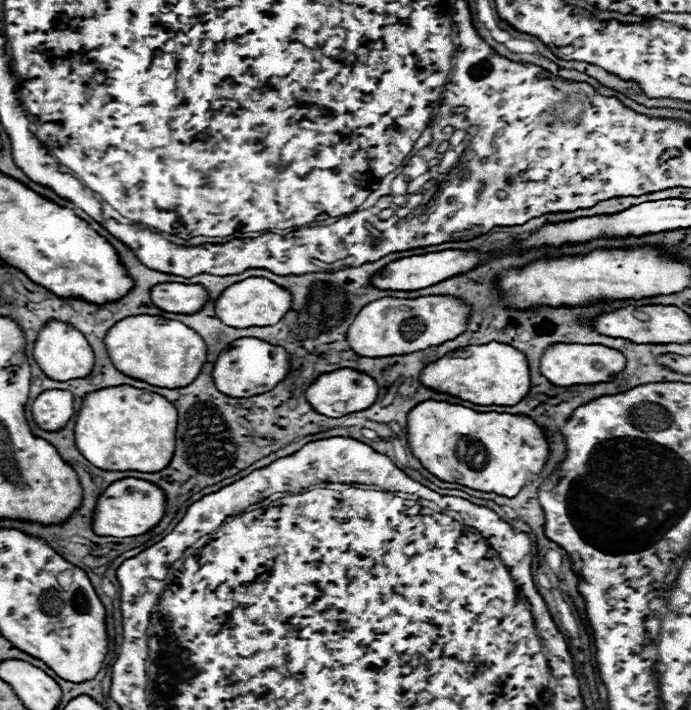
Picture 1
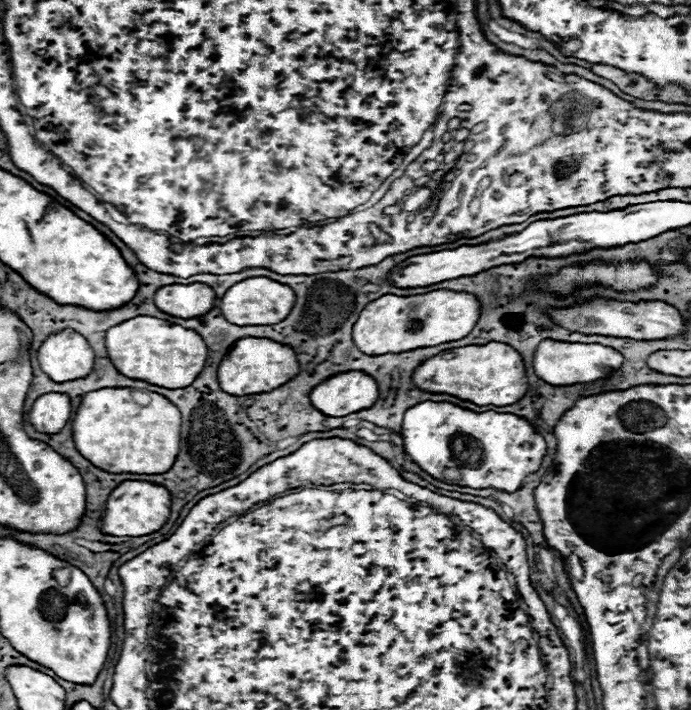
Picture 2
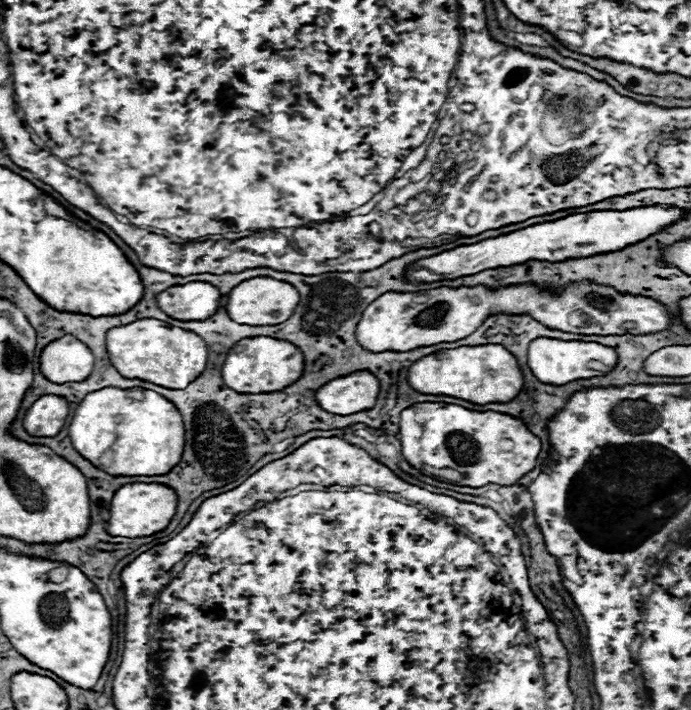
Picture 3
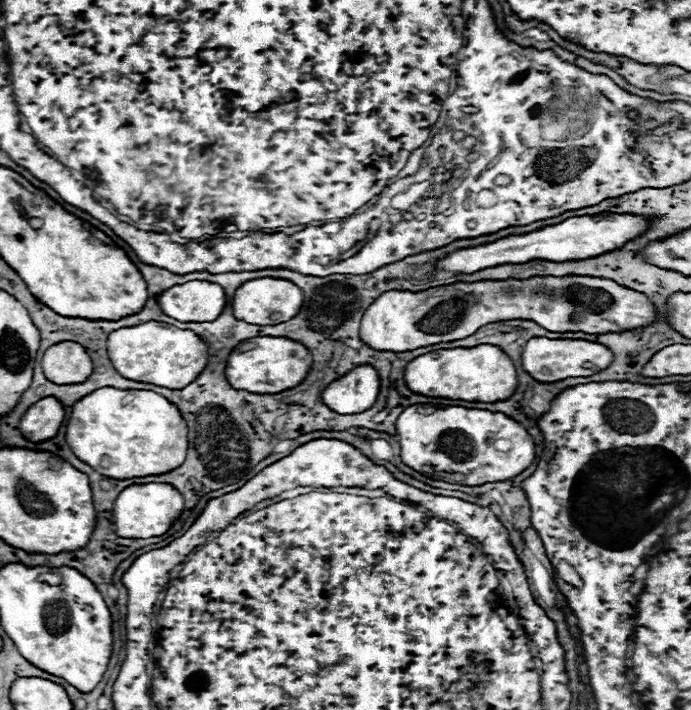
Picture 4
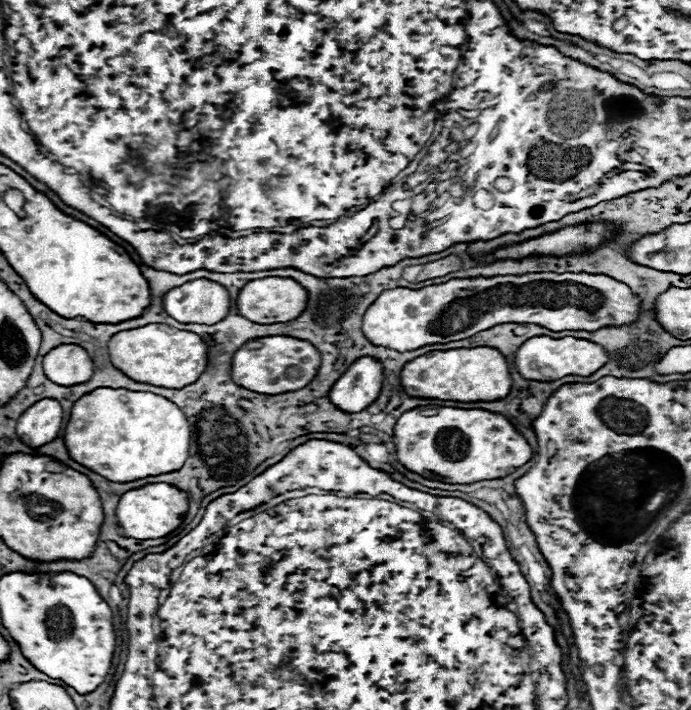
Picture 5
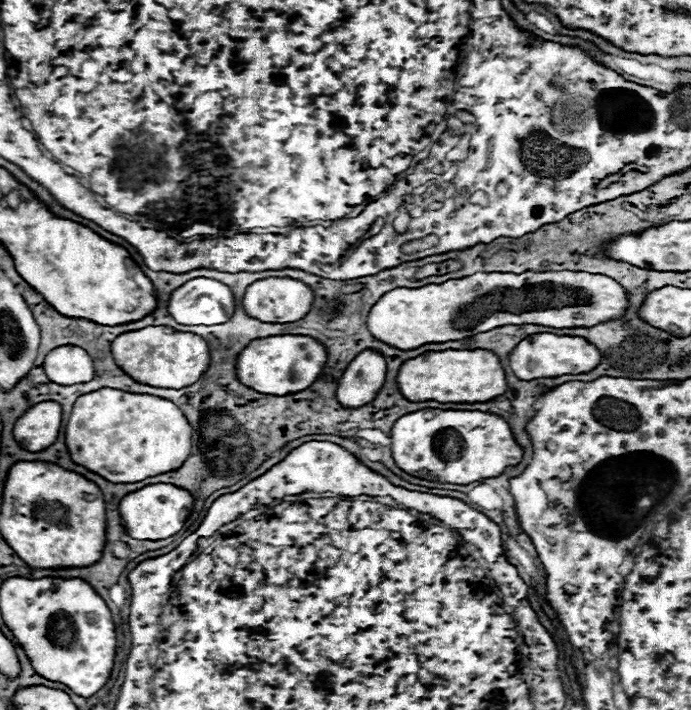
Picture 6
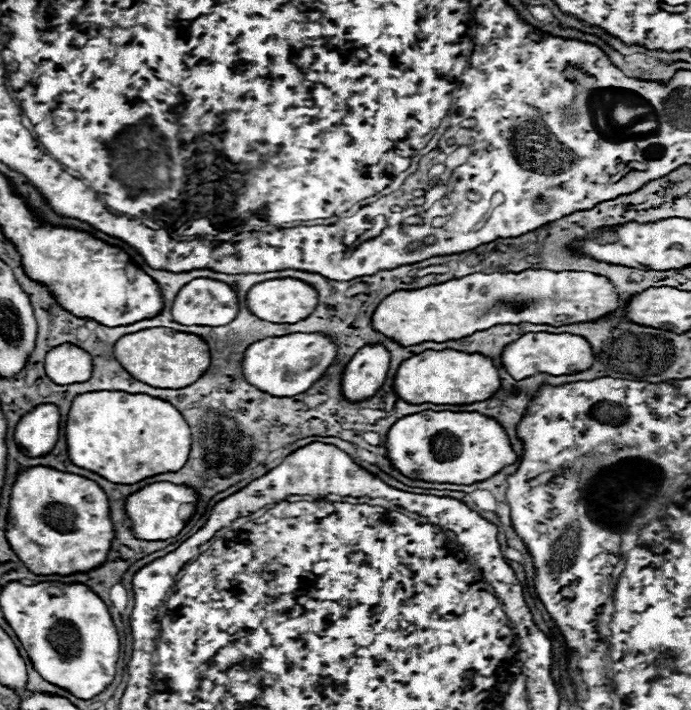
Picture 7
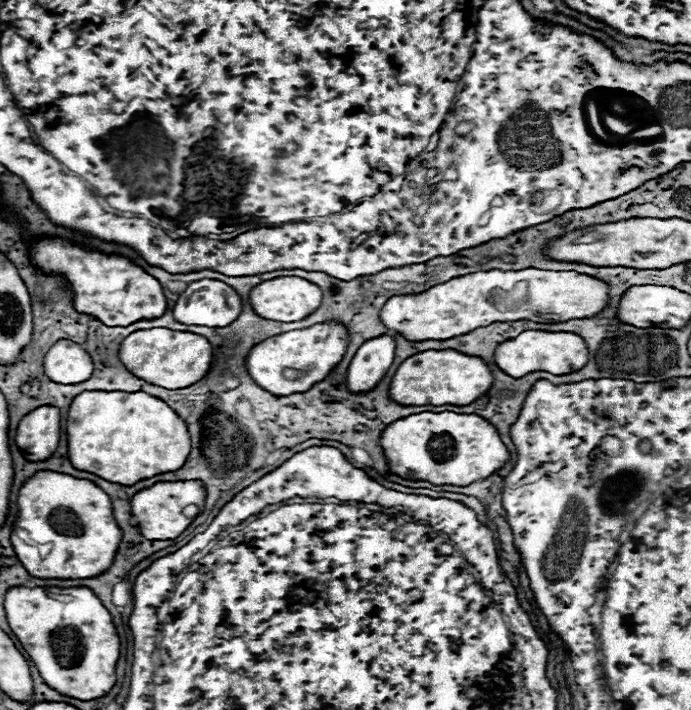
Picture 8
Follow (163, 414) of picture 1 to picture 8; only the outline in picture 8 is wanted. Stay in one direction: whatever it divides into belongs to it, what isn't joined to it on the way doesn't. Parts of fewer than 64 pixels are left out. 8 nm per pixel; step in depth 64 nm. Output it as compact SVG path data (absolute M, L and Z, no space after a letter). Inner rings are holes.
M86 390L72 400L66 430L74 468L122 486L182 468L192 450L184 420L166 402L146 392Z

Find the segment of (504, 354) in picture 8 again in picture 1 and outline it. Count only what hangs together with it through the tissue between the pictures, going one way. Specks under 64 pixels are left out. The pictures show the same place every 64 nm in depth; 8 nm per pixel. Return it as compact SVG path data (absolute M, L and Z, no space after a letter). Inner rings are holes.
M552 344L544 350L540 358L540 374L554 386L610 382L614 374L624 370L624 366L624 354L602 344Z

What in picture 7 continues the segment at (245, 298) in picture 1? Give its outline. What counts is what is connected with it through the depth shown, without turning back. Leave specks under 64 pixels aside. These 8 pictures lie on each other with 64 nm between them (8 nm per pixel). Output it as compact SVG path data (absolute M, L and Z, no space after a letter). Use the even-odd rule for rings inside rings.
M276 278L254 284L248 290L246 306L260 320L276 324L294 324L314 312L318 292L298 278Z

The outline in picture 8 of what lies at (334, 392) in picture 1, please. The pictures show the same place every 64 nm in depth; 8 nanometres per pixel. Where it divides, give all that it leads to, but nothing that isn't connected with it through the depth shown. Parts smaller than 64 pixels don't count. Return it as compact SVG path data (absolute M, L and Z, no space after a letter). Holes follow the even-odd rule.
M382 334L366 340L350 362L346 372L346 384L352 392L368 392L382 380L396 354L396 342L390 334Z

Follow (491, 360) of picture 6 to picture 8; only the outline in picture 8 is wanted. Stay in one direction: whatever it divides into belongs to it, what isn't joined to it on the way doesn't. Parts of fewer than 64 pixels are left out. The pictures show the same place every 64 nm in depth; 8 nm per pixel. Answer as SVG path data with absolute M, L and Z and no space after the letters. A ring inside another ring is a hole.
M426 350L406 358L390 380L388 396L402 406L464 406L480 398L492 386L492 372L478 356L466 356L456 350Z

